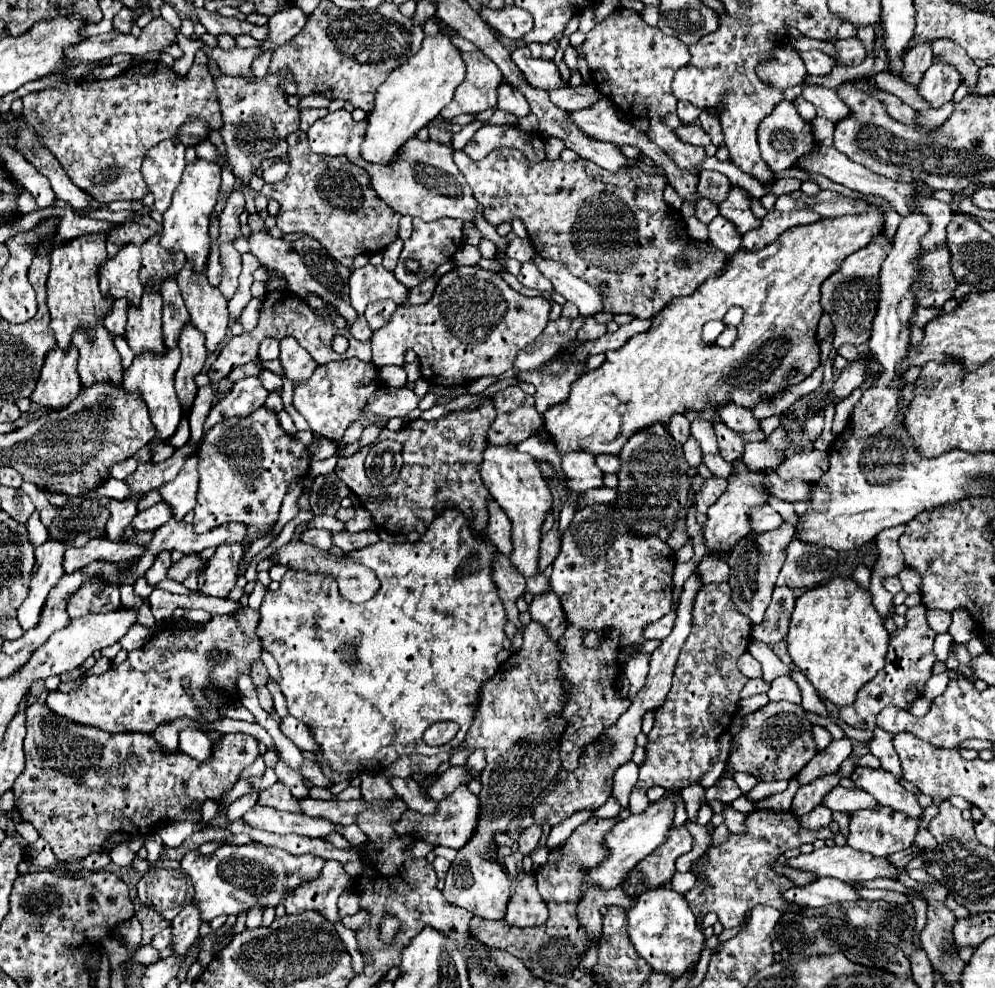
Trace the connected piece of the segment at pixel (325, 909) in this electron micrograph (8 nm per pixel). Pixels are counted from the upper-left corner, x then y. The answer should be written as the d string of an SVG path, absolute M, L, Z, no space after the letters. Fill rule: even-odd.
M327 860L321 876L313 882L303 882L297 890L289 890L285 898L287 914L299 914L305 910L317 910L327 920L337 922L337 898L343 890L351 886L351 876L343 870L337 860Z

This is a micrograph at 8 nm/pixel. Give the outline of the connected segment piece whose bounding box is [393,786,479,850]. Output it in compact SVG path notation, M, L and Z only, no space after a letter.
M457 786L457 790L453 794L449 794L449 798L441 800L437 804L437 812L435 814L419 814L415 810L405 810L407 814L401 816L401 820L393 822L393 830L401 836L411 836L413 840L423 840L435 846L447 846L447 848L461 848L473 834L475 830L475 822L479 816L479 800L475 794L469 792L468 786Z

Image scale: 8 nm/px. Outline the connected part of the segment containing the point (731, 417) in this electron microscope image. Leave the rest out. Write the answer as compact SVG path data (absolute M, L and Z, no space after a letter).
M727 402L723 406L715 406L715 410L731 430L741 434L745 442L765 440L765 434L759 430L759 422L753 418L749 408L741 408L735 402Z

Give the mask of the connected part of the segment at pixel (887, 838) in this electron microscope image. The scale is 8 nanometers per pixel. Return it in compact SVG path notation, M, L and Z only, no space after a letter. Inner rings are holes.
M877 806L877 810L855 810L849 814L849 834L847 844L855 850L865 850L873 856L889 856L893 852L905 850L913 844L913 838L917 834L919 820L909 818L907 814L901 814L899 810L885 810L885 806Z

